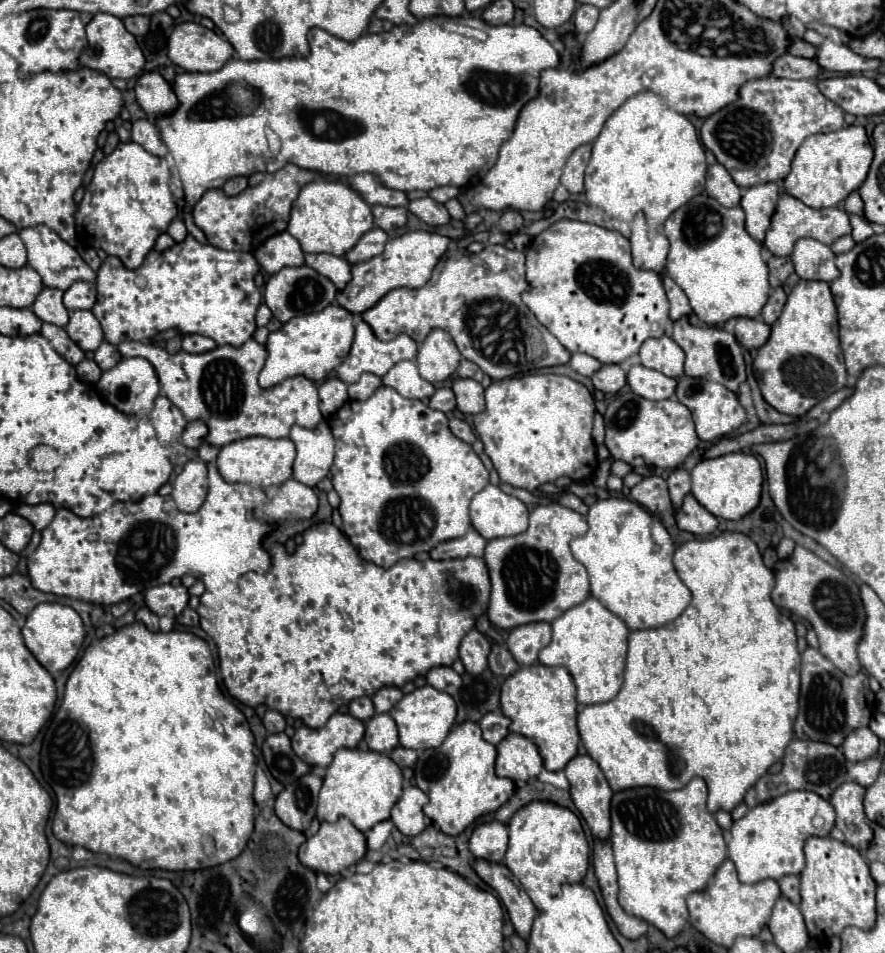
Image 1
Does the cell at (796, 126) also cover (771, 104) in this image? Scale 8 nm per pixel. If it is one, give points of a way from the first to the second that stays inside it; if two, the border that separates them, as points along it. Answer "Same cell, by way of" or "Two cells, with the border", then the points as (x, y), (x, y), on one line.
Same cell, by way of (786, 132), (773, 117)

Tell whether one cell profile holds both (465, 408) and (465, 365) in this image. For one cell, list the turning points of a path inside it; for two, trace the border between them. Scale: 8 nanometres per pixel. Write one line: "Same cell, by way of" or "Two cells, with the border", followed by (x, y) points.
Two cells, with the border (455, 375), (458, 375), (462, 378), (472, 378), (472, 380), (475, 380), (476, 382), (481, 382)

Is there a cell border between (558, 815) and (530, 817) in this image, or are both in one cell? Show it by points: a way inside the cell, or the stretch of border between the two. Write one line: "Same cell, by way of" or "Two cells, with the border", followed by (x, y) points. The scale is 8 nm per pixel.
Same cell, by way of (544, 821)

